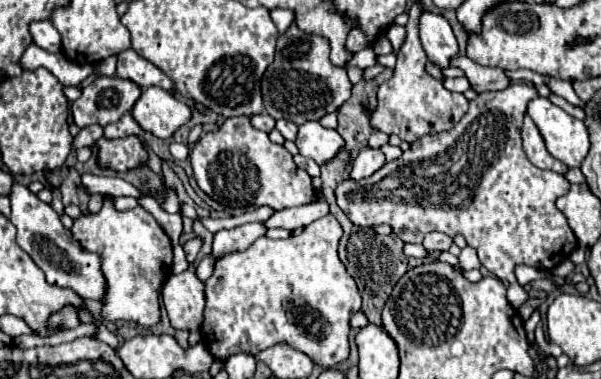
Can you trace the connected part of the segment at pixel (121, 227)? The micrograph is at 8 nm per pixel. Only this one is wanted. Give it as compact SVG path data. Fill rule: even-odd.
M105 201L99 213L85 213L85 217L75 219L71 233L85 251L95 251L103 257L101 269L107 281L103 317L107 321L135 321L143 327L159 323L159 293L171 269L173 251L167 233L155 217L143 207L121 213L113 209L111 201Z

